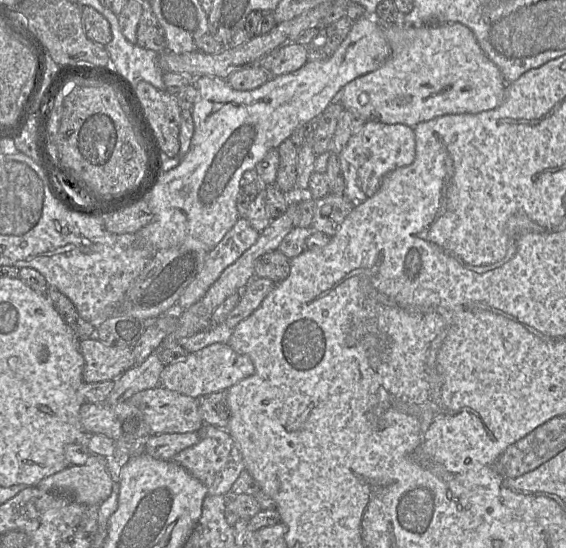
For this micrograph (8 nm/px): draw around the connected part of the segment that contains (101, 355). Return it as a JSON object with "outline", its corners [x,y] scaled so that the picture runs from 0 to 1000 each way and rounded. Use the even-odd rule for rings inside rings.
{"outline":[[[163,615],[141,620],[140,635],[150,657],[150,699],[203,693],[239,668],[235,633],[194,631]]]}

